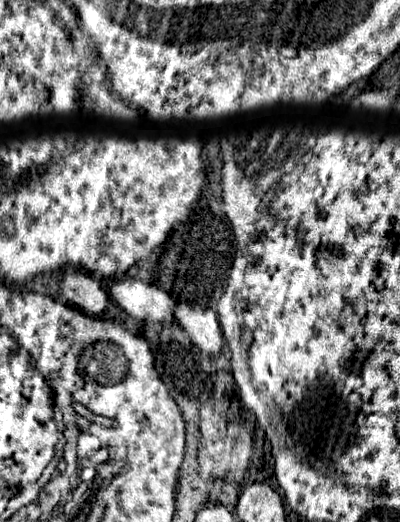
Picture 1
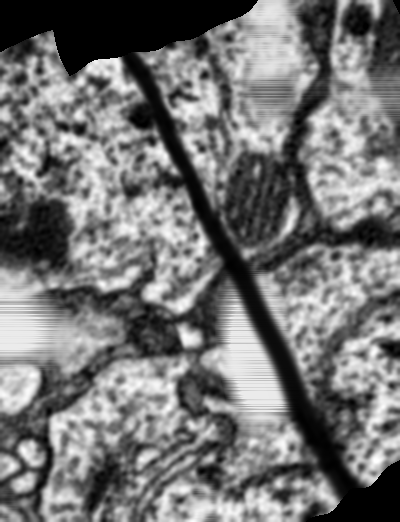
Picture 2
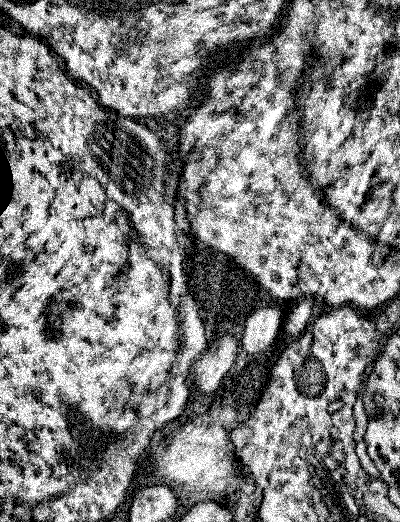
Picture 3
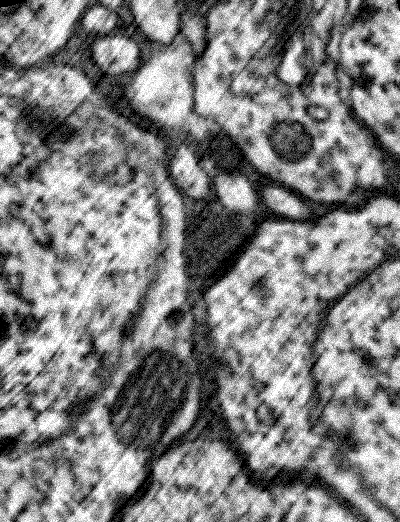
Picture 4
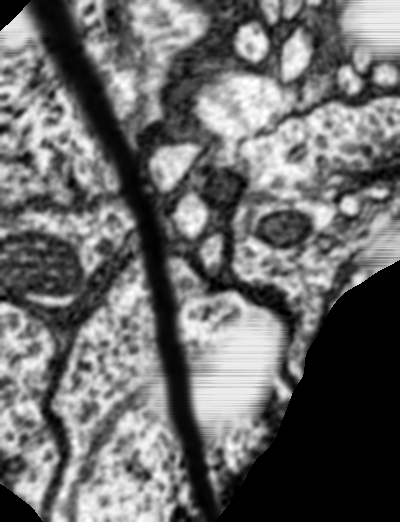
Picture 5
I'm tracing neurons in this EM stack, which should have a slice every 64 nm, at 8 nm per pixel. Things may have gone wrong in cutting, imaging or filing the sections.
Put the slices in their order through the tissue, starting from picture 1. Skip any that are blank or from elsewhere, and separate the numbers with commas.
1, 2, 3, 4, 5

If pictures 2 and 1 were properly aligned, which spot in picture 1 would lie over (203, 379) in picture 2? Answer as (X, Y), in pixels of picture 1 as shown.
(158, 336)

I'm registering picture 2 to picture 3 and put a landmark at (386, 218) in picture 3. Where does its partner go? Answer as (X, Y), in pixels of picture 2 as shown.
(340, 431)

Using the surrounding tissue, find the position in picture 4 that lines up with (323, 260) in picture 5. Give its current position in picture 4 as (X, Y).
(342, 126)

